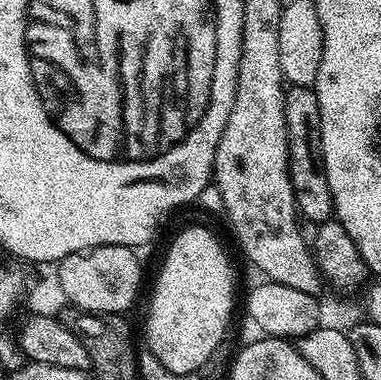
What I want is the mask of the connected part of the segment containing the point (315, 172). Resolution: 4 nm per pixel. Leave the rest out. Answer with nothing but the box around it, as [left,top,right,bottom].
[285,86,334,224]

